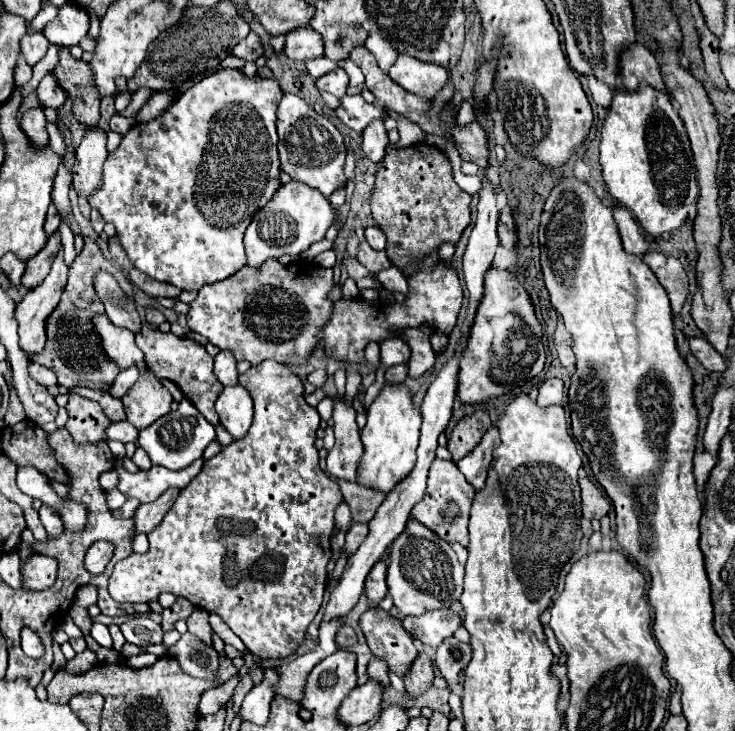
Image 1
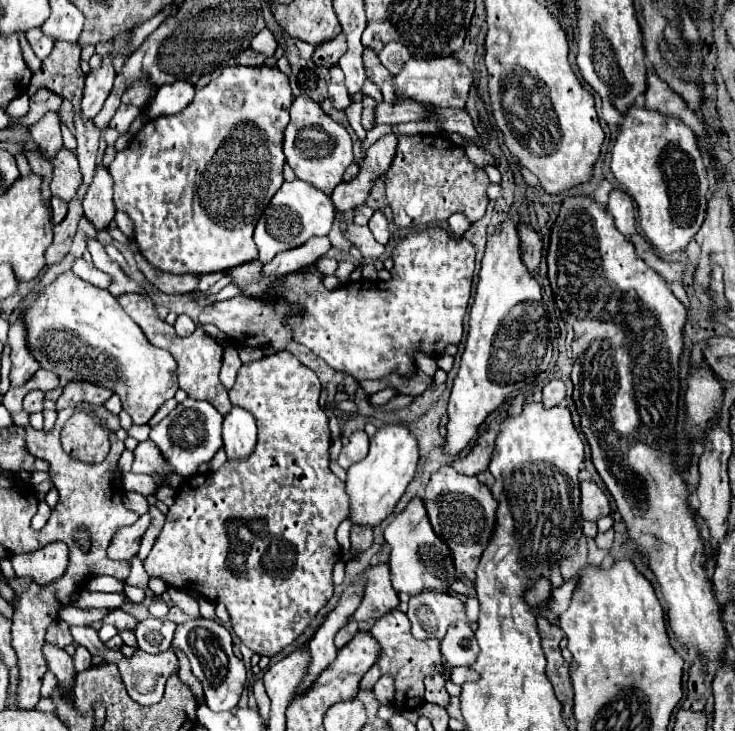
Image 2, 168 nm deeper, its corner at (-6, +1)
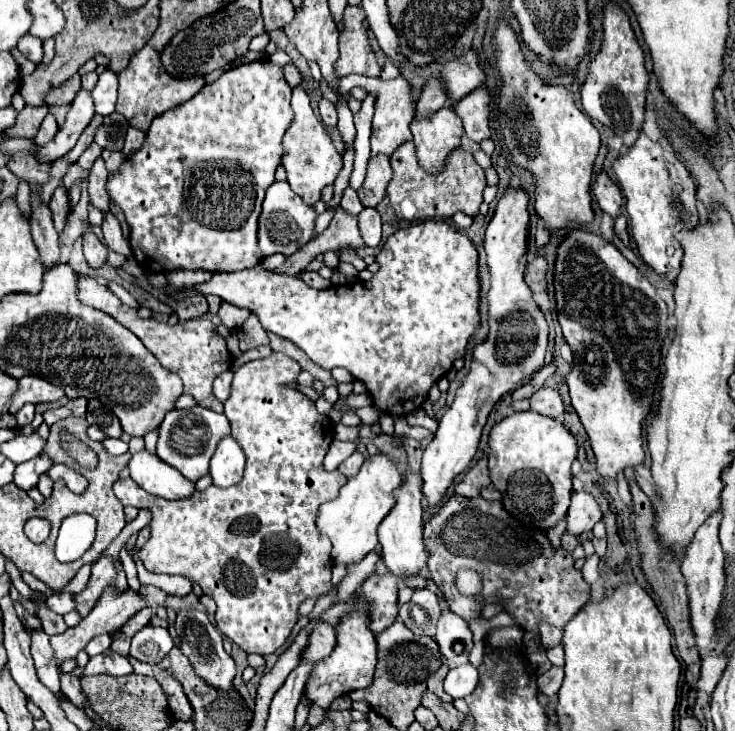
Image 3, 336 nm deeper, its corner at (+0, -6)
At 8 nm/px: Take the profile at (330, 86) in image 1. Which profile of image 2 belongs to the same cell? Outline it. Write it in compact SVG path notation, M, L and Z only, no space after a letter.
M328 84L328 98L336 110L346 110L350 106L348 90L344 84Z

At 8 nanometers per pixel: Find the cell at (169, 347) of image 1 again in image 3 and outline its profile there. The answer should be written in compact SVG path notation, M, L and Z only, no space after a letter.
M78 275L78 291L80 291L78 297L80 297L82 303L112 315L118 323L122 323L126 329L130 329L168 371L176 373L184 383L184 393L186 395L192 395L198 405L208 407L208 409L212 409L216 413L222 413L222 403L212 393L212 381L222 371L226 371L230 367L232 357L230 357L230 353L226 349L224 339L220 335L216 335L214 325L210 321L206 321L206 319L190 319L190 321L176 323L176 325L170 327L170 325L160 323L160 321L156 321L152 317L142 319L138 315L138 309L120 303L116 295L112 295L104 285L98 285L90 277L80 277Z

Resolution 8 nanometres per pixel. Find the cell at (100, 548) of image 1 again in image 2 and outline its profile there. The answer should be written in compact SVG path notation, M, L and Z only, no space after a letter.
M144 514L134 524L120 528L108 546L108 558L110 560L130 560L132 556L136 556L140 538L148 526L150 526L150 514Z

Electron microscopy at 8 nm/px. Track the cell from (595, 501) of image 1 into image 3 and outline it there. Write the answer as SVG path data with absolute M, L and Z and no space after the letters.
M584 491L572 493L572 503L568 509L568 533L580 535L584 531L592 531L592 527L602 519L602 511L596 505L594 497Z

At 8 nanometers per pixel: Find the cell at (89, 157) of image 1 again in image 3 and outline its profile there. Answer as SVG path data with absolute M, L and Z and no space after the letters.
M86 223L84 225L84 233L82 233L82 239L84 239L84 257L88 261L90 267L100 267L106 263L106 257L108 257L108 249L100 243L100 239L96 237L96 233L92 231L92 225Z

